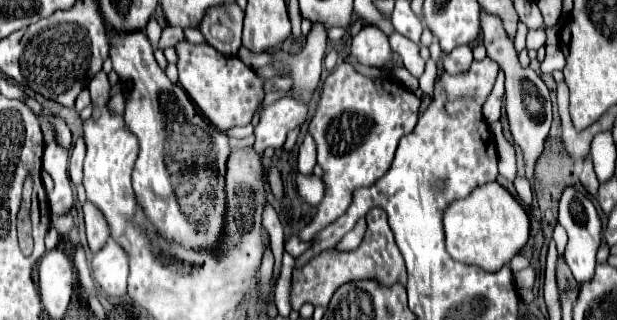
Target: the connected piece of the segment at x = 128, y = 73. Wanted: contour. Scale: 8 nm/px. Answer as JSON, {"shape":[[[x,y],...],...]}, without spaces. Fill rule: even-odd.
{"shape":[[[142,31],[116,35],[110,59],[126,97],[126,127],[138,139],[138,159],[132,173],[132,189],[138,205],[162,239],[190,251],[214,253],[224,237],[224,177],[230,157],[226,133],[214,129],[214,125],[198,113],[180,85],[170,83],[156,63],[152,45]]]}

